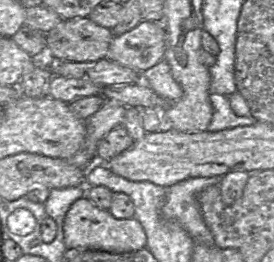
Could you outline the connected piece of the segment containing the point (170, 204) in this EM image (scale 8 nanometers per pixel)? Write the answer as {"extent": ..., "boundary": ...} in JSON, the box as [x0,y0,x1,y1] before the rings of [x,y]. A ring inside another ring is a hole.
{"extent":[161,177,221,245],"boundary":[[[195,177],[180,181],[166,188],[161,215],[182,225],[195,242],[213,245],[198,203],[198,194],[211,185],[219,185],[221,177]]]}

